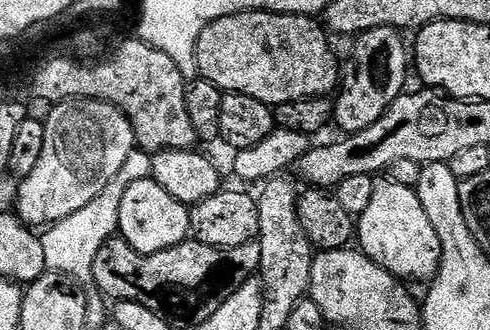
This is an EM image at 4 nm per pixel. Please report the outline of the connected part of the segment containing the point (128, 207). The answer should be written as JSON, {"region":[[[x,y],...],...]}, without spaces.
{"region":[[[141,180],[132,182],[128,190],[124,190],[124,198],[120,202],[120,218],[118,232],[121,239],[132,246],[141,256],[156,254],[160,250],[168,250],[183,242],[192,232],[192,212],[187,205],[176,202],[164,186],[160,186],[155,180]]]}

